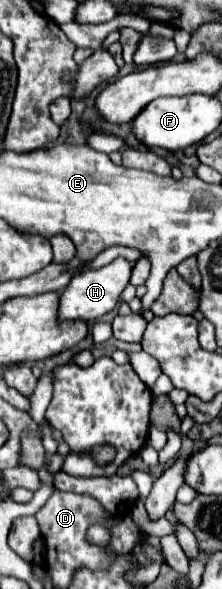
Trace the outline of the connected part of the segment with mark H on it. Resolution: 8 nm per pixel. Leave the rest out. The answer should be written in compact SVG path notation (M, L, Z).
M115 259L113 263L101 267L101 269L87 269L73 277L73 281L65 287L61 293L61 303L59 303L59 317L61 319L83 319L83 321L93 321L103 317L105 313L111 313L115 305L119 303L121 291L127 287L129 277L133 271L133 263L127 259Z

